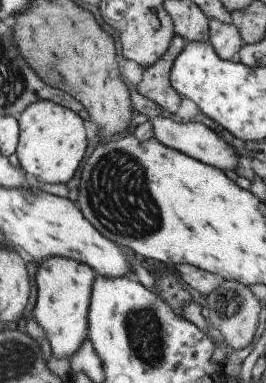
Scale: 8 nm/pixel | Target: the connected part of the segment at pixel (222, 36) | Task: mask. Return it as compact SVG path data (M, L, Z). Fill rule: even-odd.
M210 20L209 42L215 49L218 57L224 60L239 61L238 51L240 51L244 41L234 24Z

